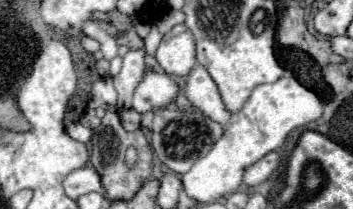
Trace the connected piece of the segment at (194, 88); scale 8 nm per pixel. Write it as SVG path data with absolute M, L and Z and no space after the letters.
M200 64L194 66L190 72L186 84L186 98L192 102L192 106L196 106L200 112L204 112L218 124L226 124L232 116L232 112L228 112L222 102L216 82L210 78L208 70Z

